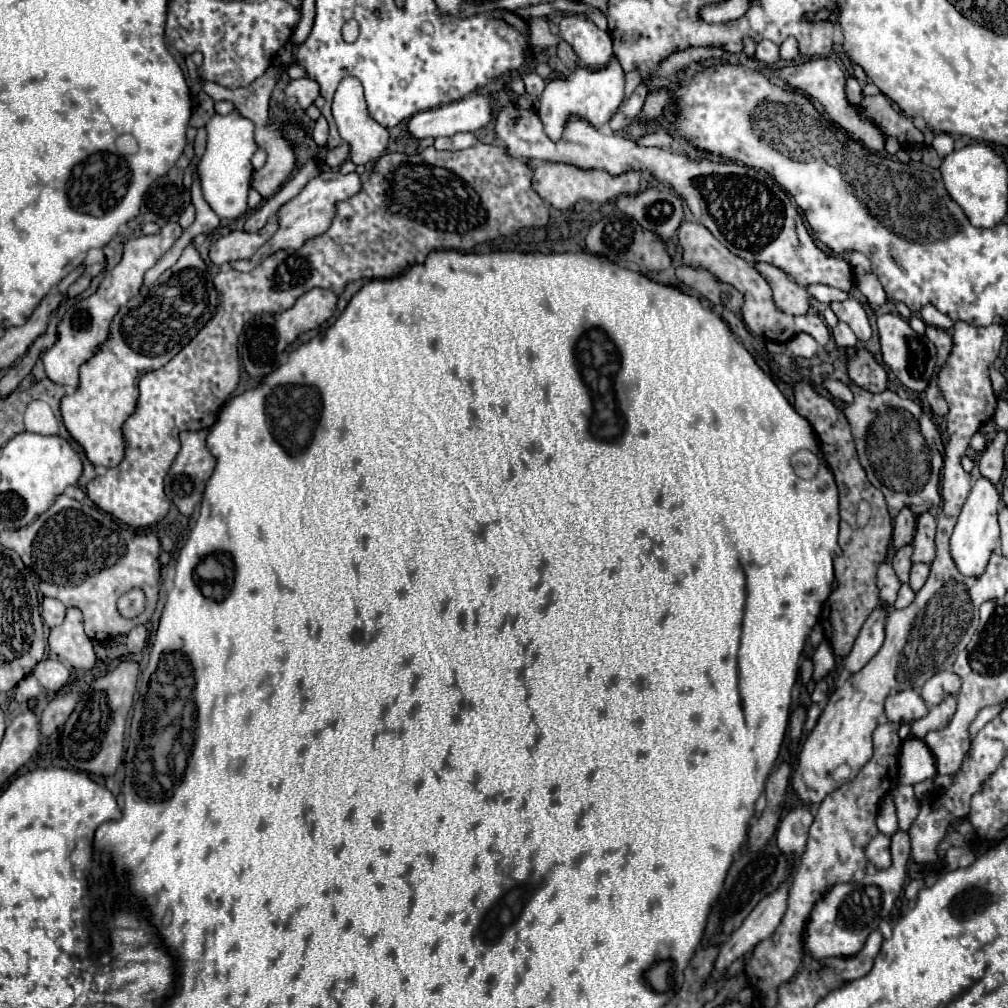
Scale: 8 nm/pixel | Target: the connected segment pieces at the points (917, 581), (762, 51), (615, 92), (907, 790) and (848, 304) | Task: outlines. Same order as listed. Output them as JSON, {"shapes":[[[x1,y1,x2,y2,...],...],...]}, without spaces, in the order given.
{"shapes":[[[915,563,915,565,911,567,911,573,909,573,909,587,911,587,913,591,919,591,919,589,923,587,923,583,927,581,927,577,929,577,929,565,925,565,925,563]],[[759,41,757,43,757,51,755,51,755,57,767,65,773,65,777,63,781,57,779,57,779,47,773,43,773,41]],[[615,57,601,71,587,71,583,65,579,65,577,71,569,79,555,77,555,79,547,81,547,87,541,95,541,107,537,111,539,119,543,121,545,133,553,141,559,141,559,137,563,135,565,123,571,117,585,119,589,125,599,129,601,125,609,123,609,119,617,113,619,105,623,103,623,89,625,89,625,73]],[[899,785,893,791,893,801,895,801,895,809,897,809,899,829,907,831,919,813,919,801,913,793,913,787,911,785]],[[847,299,847,301,841,301,841,303,831,303,829,305,833,309,833,313,837,315,839,321,847,323,853,333,857,335,857,339,861,341,867,341,871,337,871,325,869,325,869,319,861,307,861,303,857,299]]]}

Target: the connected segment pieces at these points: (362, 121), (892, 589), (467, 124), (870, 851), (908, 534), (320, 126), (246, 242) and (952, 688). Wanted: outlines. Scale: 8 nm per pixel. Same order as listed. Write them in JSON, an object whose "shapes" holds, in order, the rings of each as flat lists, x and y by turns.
{"shapes":[[[345,77,337,91,335,91,335,99,333,99,333,117,335,123,339,127,339,135,345,143,349,143,351,147,351,161,355,165,367,165,377,161,385,149,387,149,387,141,389,141,389,133,385,127,381,127,377,121,371,119,371,115,367,113,367,105,365,105,365,97,363,97,363,87,355,77]],[[889,563,879,565,877,569,877,585,879,585,879,599,883,605,893,607,895,599,897,599,897,591,899,591,899,579,893,571,893,567]],[[471,95,437,109,421,111,407,121,407,129,415,139,449,137,459,131,477,131,491,121,493,95]],[[879,833,877,837,871,839,871,843,867,845,865,853,869,863,873,863,877,869,887,869,891,865,891,851,889,851,891,839,883,833]],[[905,507,893,523,893,539,891,539,891,547,893,549,901,549,903,545,909,545,913,541,915,535,915,517,913,513]],[[319,117,317,123,315,123,315,129,313,129,313,141,319,147,325,147,325,143,327,143,327,131,329,131,329,127,327,127,325,117]],[[271,217,271,221,267,221,267,225,257,231,257,233,245,233,245,231,233,231,225,237,221,237,213,247,211,247,211,261,215,265,223,265,223,263,233,263,237,259,249,259,263,243,267,243,275,229,279,227,277,219]],[[941,671,941,673,935,673,923,685,921,697,929,707,933,707,933,705,939,705,939,701,943,701,947,695,957,695,959,689,961,689,959,675,953,671]]]}

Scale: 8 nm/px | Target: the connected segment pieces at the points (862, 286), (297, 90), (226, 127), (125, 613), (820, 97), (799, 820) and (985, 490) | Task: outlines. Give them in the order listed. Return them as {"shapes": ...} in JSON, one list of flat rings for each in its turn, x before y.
{"shapes":[[[867,273,867,275,857,277,857,287,859,287,859,291,867,297,867,301,869,301,871,305,881,307,881,305,885,305,885,303,887,303,885,291,883,291,881,283,877,281,877,277,875,277,873,273]],[[295,79,295,81,289,81,287,87,283,89,285,97,297,97,297,105,305,111,309,105,313,105,313,101,317,99,319,95,319,85,311,79]],[[239,111,229,115,213,115,207,123,207,151,197,165,201,191,209,207,223,219,237,219,247,211,247,193,251,189,251,157,257,151,253,139,255,125]],[[131,589,127,591,119,601,117,601,117,609,119,609,119,615,125,617,125,619,133,619,137,617,139,613,143,613,145,609,145,593,141,589]],[[813,59,813,61,807,61,807,63,795,65,795,67,785,67,781,71,775,71,775,77,785,81,791,89,799,89,799,91,807,93,809,97,815,97,825,107,827,115,839,127,843,127,853,139,861,141,869,151,875,151,875,153,883,153,885,151,885,135,883,135,881,127,877,123,873,123,871,119,863,117,861,111,847,101,847,95,845,95,845,73,841,71,841,67,833,59]],[[807,805,793,807,781,819,777,829,777,847,787,857,787,865,795,867,797,861,801,859,811,823,813,823,813,813,811,813,811,807]],[[979,477,959,513,959,519,955,523,955,529,951,533,951,557,965,577,981,577,991,553,999,545,999,523,997,523,997,509,999,509,999,493,993,483]]]}

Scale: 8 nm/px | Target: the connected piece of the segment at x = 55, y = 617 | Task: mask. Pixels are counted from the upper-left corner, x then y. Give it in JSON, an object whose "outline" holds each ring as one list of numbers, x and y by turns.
{"outline":[[45,597,43,603,41,603,41,617,43,617,43,621,49,627,61,625,63,623,63,617,65,617,65,611,67,611,67,607,59,599]]}

